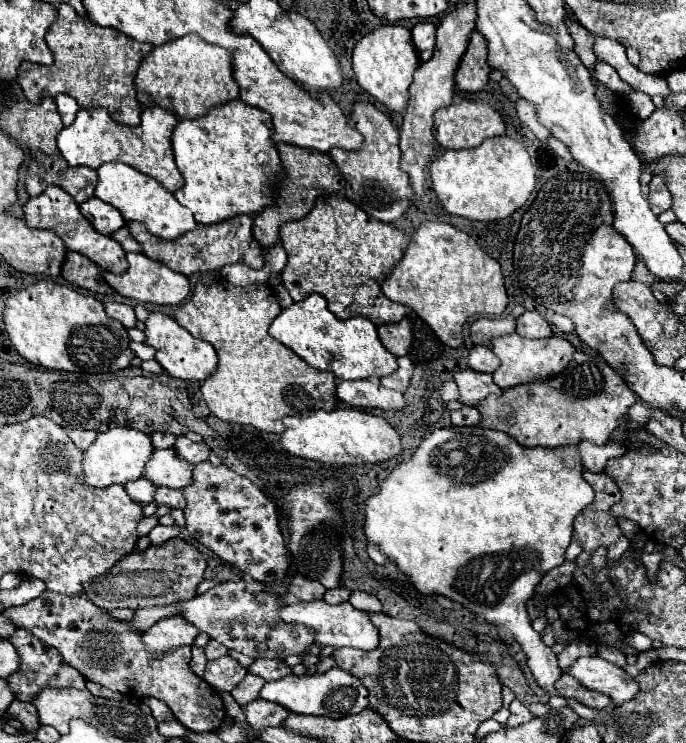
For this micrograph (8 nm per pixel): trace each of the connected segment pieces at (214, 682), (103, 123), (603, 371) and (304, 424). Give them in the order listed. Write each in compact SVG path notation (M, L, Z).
M221 656L213 662L207 662L203 678L215 690L231 692L243 680L245 674L247 674L247 670L237 660L233 660L231 656Z
M159 106L145 108L139 126L117 124L105 108L81 108L77 112L75 122L59 132L57 146L69 166L99 168L105 162L123 162L143 174L149 174L169 192L175 192L183 184L183 178L175 166L171 152L171 132L177 122L177 114Z
M575 352L567 368L551 378L503 390L501 396L487 396L475 408L481 414L479 426L507 432L521 446L575 446L581 440L605 444L637 402L627 382L599 356Z
M337 408L331 412L317 410L309 418L285 416L285 432L279 436L281 448L293 456L317 460L325 464L365 464L393 458L401 452L399 434L395 428L369 412L357 408Z

